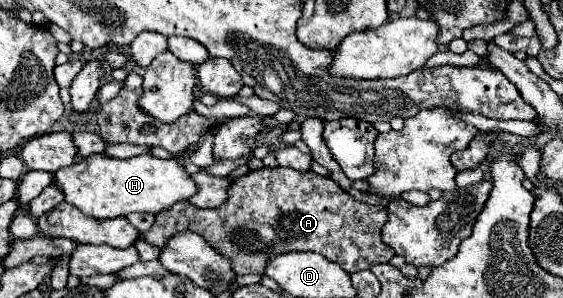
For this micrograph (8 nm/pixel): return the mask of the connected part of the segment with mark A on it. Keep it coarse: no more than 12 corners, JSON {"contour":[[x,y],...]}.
{"contour":[[262,167],[216,209],[178,201],[138,239],[192,231],[264,275],[314,249],[346,273],[388,263],[388,211],[314,171]]}

